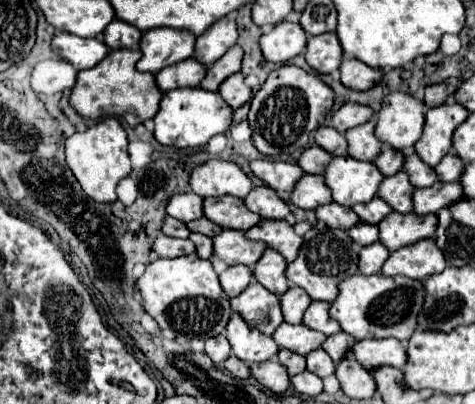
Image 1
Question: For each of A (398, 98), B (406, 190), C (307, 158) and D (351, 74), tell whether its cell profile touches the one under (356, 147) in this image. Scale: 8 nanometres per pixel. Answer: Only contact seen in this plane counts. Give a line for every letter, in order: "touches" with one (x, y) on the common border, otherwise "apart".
A: touches (376, 136)
B: apart
C: apart
D: apart

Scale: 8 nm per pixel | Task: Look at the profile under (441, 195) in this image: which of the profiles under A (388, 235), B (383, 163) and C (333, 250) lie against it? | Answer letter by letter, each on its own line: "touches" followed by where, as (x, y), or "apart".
A: touches (423, 215)
B: apart
C: apart

